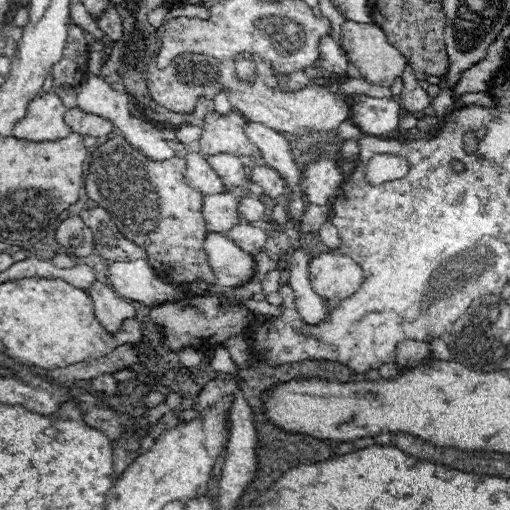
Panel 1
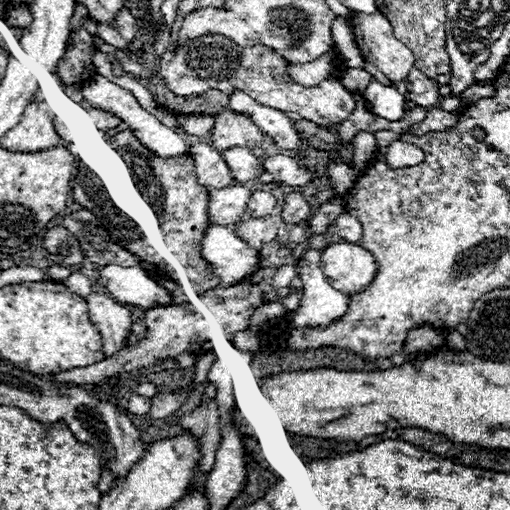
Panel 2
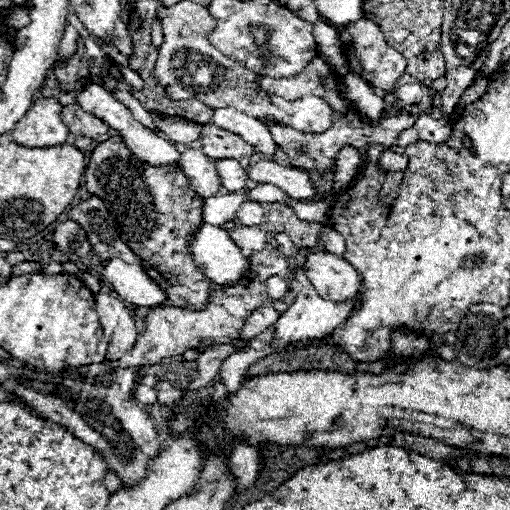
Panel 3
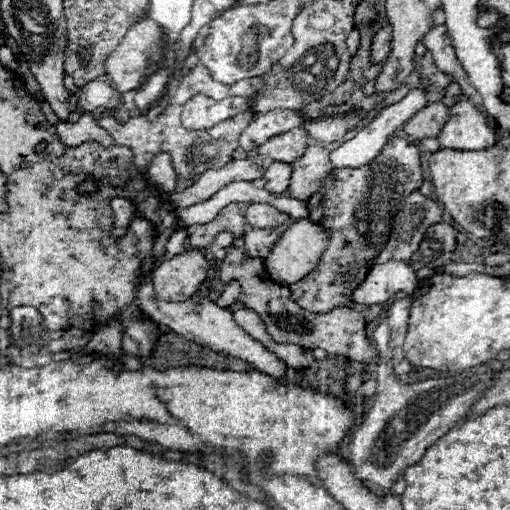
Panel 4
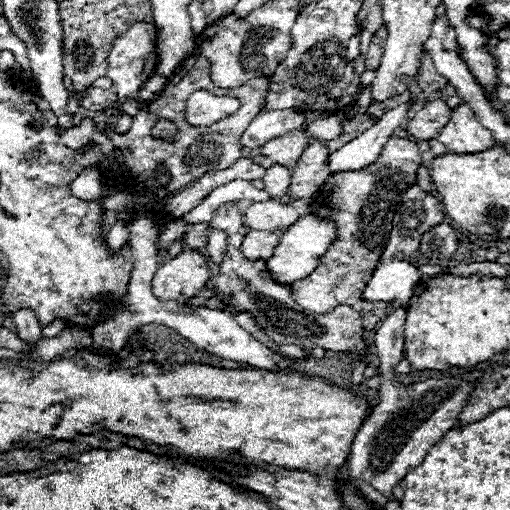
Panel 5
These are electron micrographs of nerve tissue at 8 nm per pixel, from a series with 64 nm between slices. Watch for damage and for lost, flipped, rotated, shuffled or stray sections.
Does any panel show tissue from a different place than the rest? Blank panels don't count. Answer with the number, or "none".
none

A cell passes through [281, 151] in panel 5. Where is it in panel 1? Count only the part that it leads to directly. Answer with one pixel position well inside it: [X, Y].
[223, 134]

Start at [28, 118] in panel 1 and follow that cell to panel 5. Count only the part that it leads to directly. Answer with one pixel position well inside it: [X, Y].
[464, 135]

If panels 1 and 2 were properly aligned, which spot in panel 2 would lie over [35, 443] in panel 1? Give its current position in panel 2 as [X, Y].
[30, 446]

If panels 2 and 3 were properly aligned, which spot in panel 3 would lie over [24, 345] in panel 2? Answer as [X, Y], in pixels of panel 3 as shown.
[30, 341]

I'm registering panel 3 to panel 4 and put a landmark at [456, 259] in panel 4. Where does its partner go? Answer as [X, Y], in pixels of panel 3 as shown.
[53, 259]

